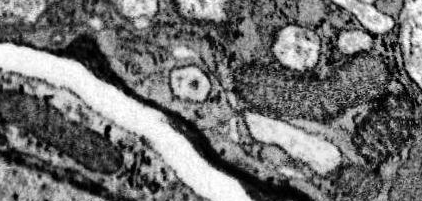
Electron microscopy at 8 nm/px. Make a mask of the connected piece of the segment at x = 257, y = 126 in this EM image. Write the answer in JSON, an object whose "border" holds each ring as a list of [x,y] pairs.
{"border":[[[244,111],[244,121],[250,129],[250,135],[254,141],[258,143],[268,143],[268,145],[276,145],[280,149],[284,149],[294,161],[300,161],[304,165],[308,165],[314,173],[322,175],[322,177],[330,177],[334,171],[338,171],[342,167],[342,153],[340,149],[328,141],[322,135],[310,135],[298,127],[292,127],[290,123],[276,119],[276,117],[268,117],[260,111]]]}

